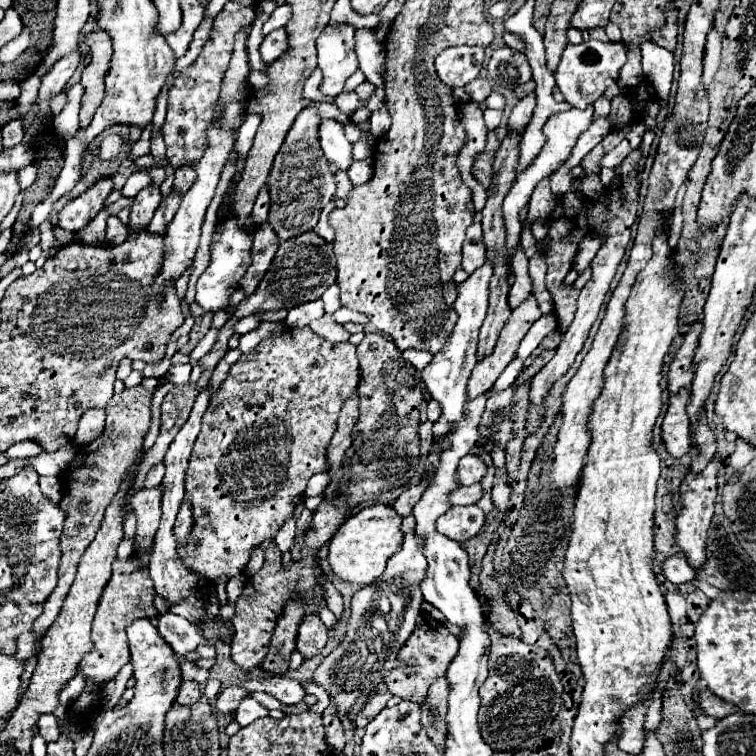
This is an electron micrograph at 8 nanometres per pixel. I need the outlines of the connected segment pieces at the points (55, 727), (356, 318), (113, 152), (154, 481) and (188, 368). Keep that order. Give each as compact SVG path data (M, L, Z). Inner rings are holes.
M43 714L39 718L39 732L41 732L45 742L51 742L51 740L59 738L59 724L57 724L53 714Z
M341 307L335 314L335 320L340 324L346 322L359 322L359 324L366 325L369 322L369 318L358 311L353 311L346 307Z
M111 134L111 136L107 136L107 138L103 140L103 144L101 144L101 148L99 148L99 158L101 158L103 162L111 162L111 160L115 160L115 158L121 154L121 148L123 148L121 136Z
M159 462L159 464L155 464L151 470L149 470L149 474L147 474L147 482L145 482L145 486L157 486L159 482L161 482L161 476L165 474L165 466L163 466L163 462Z
M190 363L181 365L172 365L167 373L167 380L174 385L187 385L189 384L189 378L193 369L193 365Z

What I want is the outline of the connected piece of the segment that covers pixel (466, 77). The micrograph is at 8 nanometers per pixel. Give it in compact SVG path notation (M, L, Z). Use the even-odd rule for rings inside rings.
M453 46L437 56L435 68L441 82L451 88L463 88L479 76L483 68L483 56L485 50L481 46Z

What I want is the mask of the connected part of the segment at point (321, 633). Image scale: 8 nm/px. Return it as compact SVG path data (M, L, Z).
M305 616L299 626L297 636L297 650L303 654L303 658L311 658L319 654L327 644L327 628L319 620L319 616Z

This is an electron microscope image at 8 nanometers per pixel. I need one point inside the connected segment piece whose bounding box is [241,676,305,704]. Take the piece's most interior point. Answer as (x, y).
(288, 691)

